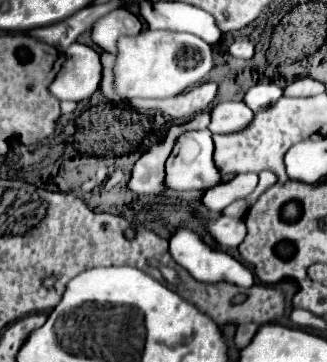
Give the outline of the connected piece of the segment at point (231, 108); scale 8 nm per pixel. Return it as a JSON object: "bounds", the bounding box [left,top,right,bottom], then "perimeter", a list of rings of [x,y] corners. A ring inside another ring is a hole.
{"bounds":[210,101,254,135],"perimeter":[[[228,101],[228,103],[218,103],[212,109],[212,123],[210,131],[220,133],[220,135],[230,135],[246,129],[250,121],[254,119],[254,111],[246,107],[244,101]]]}

